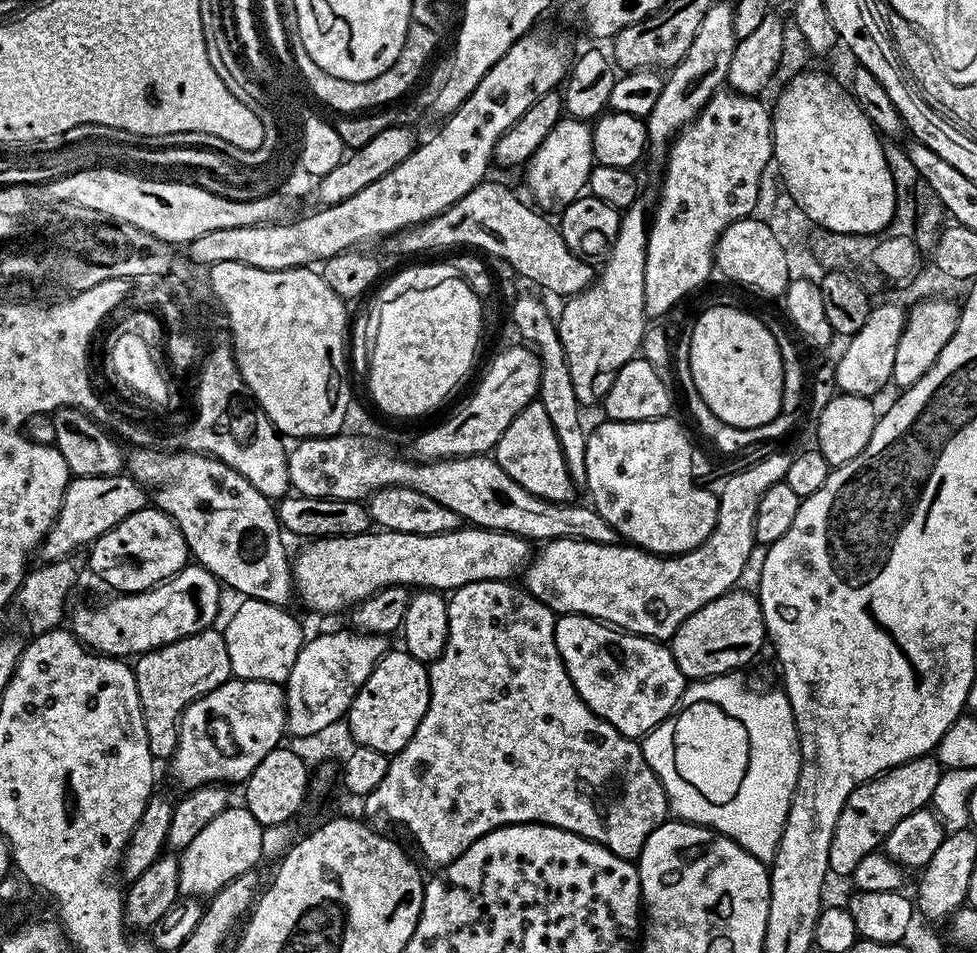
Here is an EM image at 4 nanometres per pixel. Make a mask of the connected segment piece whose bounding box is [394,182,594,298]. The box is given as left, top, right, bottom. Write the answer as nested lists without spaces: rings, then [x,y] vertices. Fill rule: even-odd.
[[[485,182],[474,186],[470,194],[458,198],[454,206],[440,212],[433,220],[404,229],[395,237],[394,243],[400,252],[424,252],[427,248],[469,244],[472,247],[469,249],[489,252],[505,260],[518,275],[525,276],[540,288],[549,288],[559,298],[576,296],[583,288],[589,288],[594,279],[594,268],[592,272],[588,265],[591,263],[585,257],[573,254],[566,246],[559,227],[553,221],[551,224],[543,211],[525,200],[519,200],[504,184]]]

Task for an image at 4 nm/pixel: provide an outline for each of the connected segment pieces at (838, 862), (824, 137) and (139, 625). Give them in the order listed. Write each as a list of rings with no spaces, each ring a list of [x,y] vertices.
[[[929,754],[894,766],[865,784],[857,784],[856,789],[846,798],[834,826],[834,838],[830,838],[829,873],[833,877],[851,877],[854,866],[858,866],[866,854],[877,851],[890,830],[902,822],[902,818],[914,814],[914,810],[925,807],[931,801],[934,786],[938,786],[941,775],[940,761],[935,755]]]
[[[805,70],[798,72],[795,76],[787,77],[786,83],[788,85],[781,90],[780,97],[776,100],[776,105],[771,105],[770,108],[772,118],[772,154],[774,162],[782,170],[782,178],[786,182],[790,194],[794,194],[794,202],[798,202],[798,206],[800,209],[803,209],[808,220],[813,225],[819,226],[823,231],[845,232],[850,235],[866,236],[881,233],[891,222],[892,215],[895,213],[895,186],[894,178],[890,174],[890,167],[886,164],[886,158],[884,157],[885,145],[882,143],[876,127],[868,121],[866,114],[858,106],[858,102],[852,96],[851,91],[847,87],[839,85],[827,71],[811,72],[811,70]]]
[[[192,562],[171,580],[156,585],[150,591],[115,595],[100,608],[80,606],[68,622],[72,624],[72,634],[85,647],[101,655],[130,658],[211,627],[216,622],[220,592],[220,581]]]

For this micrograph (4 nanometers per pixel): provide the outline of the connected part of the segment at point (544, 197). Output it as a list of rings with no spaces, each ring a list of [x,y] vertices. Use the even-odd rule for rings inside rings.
[[[562,118],[556,123],[554,130],[546,134],[546,142],[538,146],[538,150],[526,165],[528,188],[532,191],[531,199],[535,207],[553,212],[552,214],[563,212],[587,189],[588,176],[593,167],[592,124],[583,120]]]

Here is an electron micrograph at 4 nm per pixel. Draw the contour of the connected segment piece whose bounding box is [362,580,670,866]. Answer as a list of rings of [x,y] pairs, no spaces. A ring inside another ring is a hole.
[[[507,580],[470,582],[455,589],[447,597],[449,628],[445,648],[435,661],[427,665],[428,709],[422,722],[418,722],[418,730],[413,734],[410,743],[389,759],[386,778],[378,782],[378,786],[369,796],[363,797],[363,819],[377,830],[388,830],[391,824],[405,828],[409,838],[416,843],[417,850],[424,855],[425,865],[453,864],[470,845],[478,842],[478,838],[490,834],[496,828],[507,828],[509,824],[549,824],[551,828],[561,828],[601,844],[623,860],[639,857],[646,838],[650,838],[656,827],[669,819],[668,795],[664,793],[662,782],[652,773],[652,767],[646,762],[643,747],[633,737],[624,736],[614,726],[610,726],[608,720],[594,715],[578,690],[574,690],[574,682],[556,645],[557,613],[538,602],[538,598],[531,596],[527,588],[515,588],[514,585],[515,583]]]

